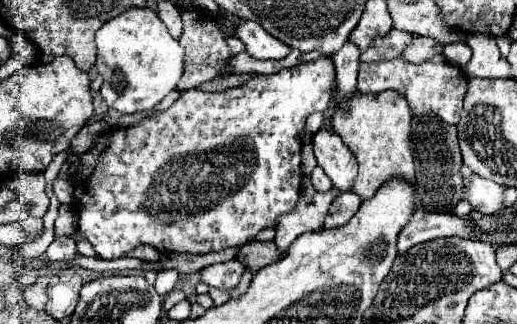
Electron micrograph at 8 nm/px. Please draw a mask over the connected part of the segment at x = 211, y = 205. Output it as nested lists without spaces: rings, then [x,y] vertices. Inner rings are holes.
[[[318,58],[316,62],[306,62],[290,70],[280,70],[276,74],[260,74],[252,78],[248,84],[238,88],[228,88],[224,92],[200,92],[200,90],[188,90],[184,92],[168,110],[154,112],[152,116],[140,120],[136,126],[128,128],[112,128],[98,136],[94,146],[80,156],[78,170],[70,176],[70,182],[74,186],[74,206],[78,210],[78,234],[86,238],[96,252],[106,258],[114,260],[126,254],[128,250],[134,250],[138,244],[148,244],[164,254],[208,254],[218,252],[230,246],[242,246],[250,242],[260,230],[276,226],[278,218],[286,212],[292,212],[298,196],[300,196],[300,184],[302,184],[302,168],[300,168],[300,132],[304,128],[306,118],[312,112],[326,112],[330,106],[330,96],[336,84],[334,76],[334,64],[328,58]]]

